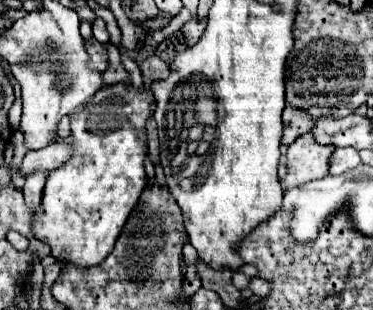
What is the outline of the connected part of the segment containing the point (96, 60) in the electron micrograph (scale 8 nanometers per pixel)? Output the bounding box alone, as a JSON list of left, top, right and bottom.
[85,38,107,70]

